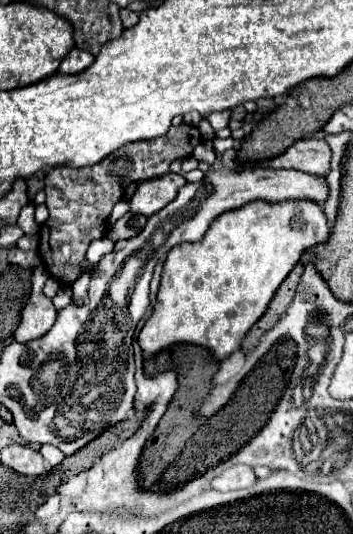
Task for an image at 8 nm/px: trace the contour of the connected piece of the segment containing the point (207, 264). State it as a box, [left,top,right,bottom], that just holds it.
[139,199,329,361]

